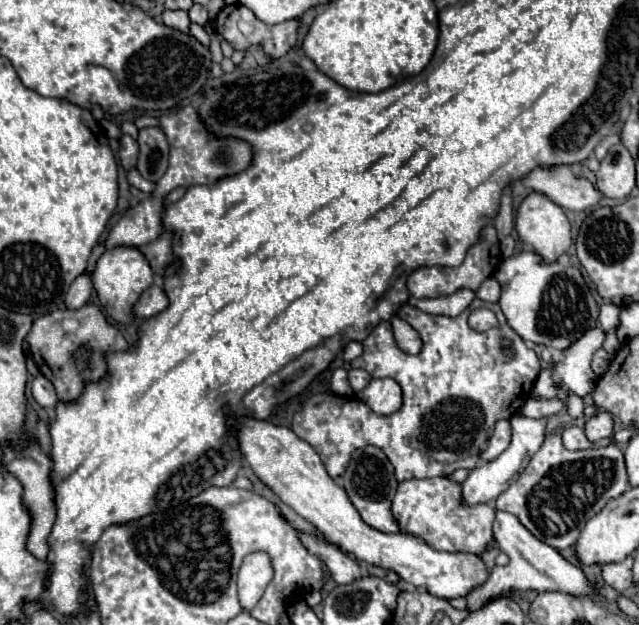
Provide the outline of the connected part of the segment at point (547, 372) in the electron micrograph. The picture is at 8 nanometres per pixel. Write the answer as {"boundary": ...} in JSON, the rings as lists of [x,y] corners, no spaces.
{"boundary":[[[594,326],[592,330],[588,330],[582,338],[578,338],[574,344],[570,344],[564,352],[562,352],[562,360],[556,360],[554,364],[546,366],[540,370],[538,374],[538,380],[534,384],[534,390],[532,390],[532,396],[534,398],[540,398],[540,400],[552,400],[558,396],[558,390],[560,388],[566,388],[578,396],[586,396],[592,392],[594,388],[594,382],[596,382],[596,374],[592,372],[592,356],[596,350],[602,348],[604,344],[604,338],[606,338],[606,332],[600,328],[600,326]]]}

